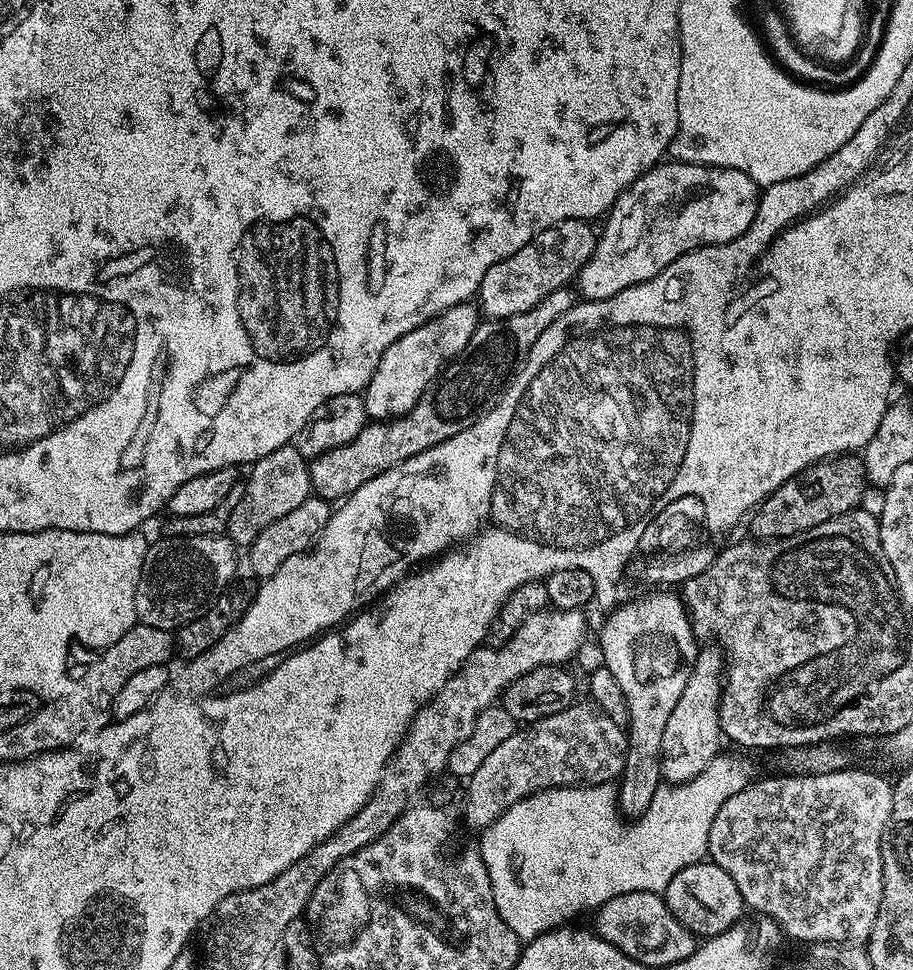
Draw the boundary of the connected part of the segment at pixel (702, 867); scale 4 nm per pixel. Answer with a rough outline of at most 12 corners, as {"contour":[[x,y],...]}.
{"contour":[[691,864],[664,904],[697,937],[728,932],[745,915],[734,878]]}

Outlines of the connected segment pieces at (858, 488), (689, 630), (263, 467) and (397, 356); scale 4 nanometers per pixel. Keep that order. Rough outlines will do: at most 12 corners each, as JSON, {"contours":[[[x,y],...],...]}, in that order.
{"contours":[[[841,454],[787,480],[747,521],[787,541],[854,508],[864,462]],[[652,590],[600,628],[628,707],[616,802],[662,786],[662,730],[690,671],[683,599]],[[295,443],[247,473],[228,539],[250,545],[312,492]],[[450,306],[402,334],[362,393],[369,421],[414,410],[480,323]]]}

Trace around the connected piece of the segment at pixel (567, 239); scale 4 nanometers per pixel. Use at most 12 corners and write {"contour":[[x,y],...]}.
{"contour":[[587,220],[558,222],[494,262],[480,283],[490,320],[571,285],[596,249]]}

